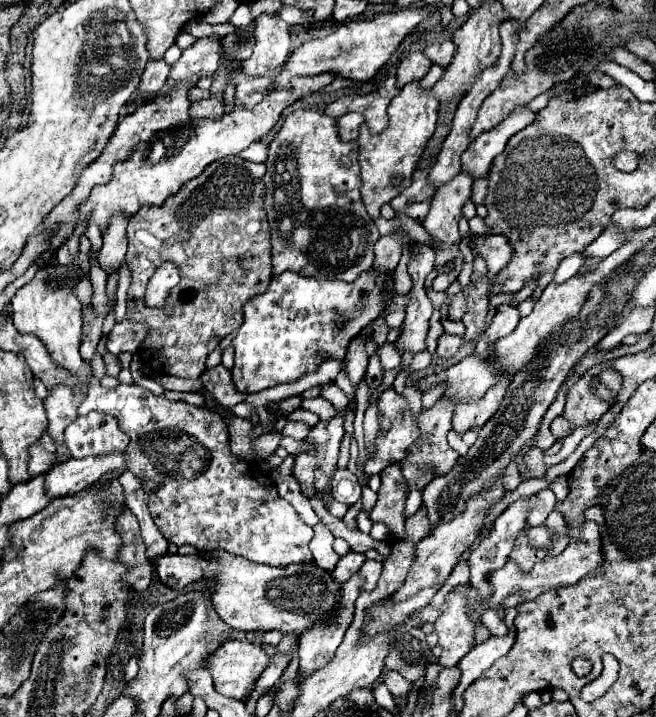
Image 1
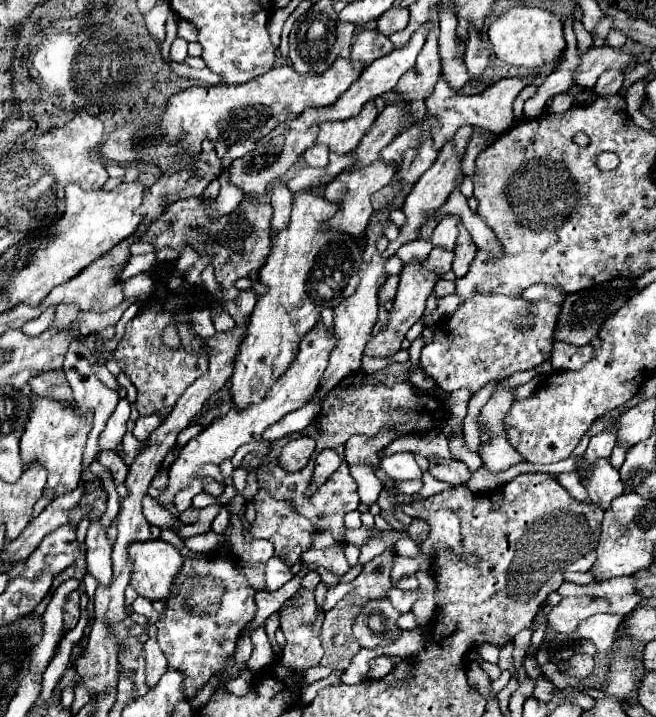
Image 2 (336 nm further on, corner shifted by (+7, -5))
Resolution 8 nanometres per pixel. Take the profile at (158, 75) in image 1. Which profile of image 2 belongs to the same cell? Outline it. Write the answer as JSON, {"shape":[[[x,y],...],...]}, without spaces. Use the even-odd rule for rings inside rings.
{"shape":[[[176,37],[174,43],[172,43],[172,47],[170,47],[170,57],[172,57],[176,63],[182,63],[182,61],[186,59],[186,47],[188,47],[188,41]]]}

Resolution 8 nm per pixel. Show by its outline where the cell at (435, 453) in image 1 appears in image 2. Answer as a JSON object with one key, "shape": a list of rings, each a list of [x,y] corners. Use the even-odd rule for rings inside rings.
{"shape":[[[476,295],[464,301],[452,317],[438,321],[438,325],[434,327],[432,343],[426,343],[422,349],[420,365],[446,393],[452,393],[460,387],[468,387],[472,393],[476,393],[490,379],[512,375],[516,371],[534,369],[542,361],[548,361],[552,353],[552,333],[556,329],[558,315],[560,307],[550,303],[530,303],[524,301],[522,297],[506,297],[506,295],[488,295],[488,297]]]}

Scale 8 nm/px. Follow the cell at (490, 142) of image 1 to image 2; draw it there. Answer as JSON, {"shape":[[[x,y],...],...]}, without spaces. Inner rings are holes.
{"shape":[[[448,215],[446,219],[442,219],[430,237],[432,245],[442,245],[442,249],[454,249],[458,237],[458,229],[456,229],[458,219],[460,219],[458,215]]]}

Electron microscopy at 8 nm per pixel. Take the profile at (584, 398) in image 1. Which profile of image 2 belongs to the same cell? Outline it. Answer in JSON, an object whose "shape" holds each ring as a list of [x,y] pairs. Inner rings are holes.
{"shape":[[[584,459],[578,465],[578,475],[586,475],[584,487],[590,493],[590,499],[594,505],[600,505],[602,509],[608,509],[612,499],[616,499],[620,493],[624,493],[624,485],[620,481],[618,471],[608,463],[608,459],[600,459],[594,467],[584,469]]]}

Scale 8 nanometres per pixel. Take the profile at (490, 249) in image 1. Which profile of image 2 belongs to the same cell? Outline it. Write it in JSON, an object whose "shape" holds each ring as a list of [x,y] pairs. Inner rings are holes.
{"shape":[[[434,247],[432,253],[428,255],[428,259],[424,261],[424,265],[428,265],[428,269],[432,269],[432,273],[442,277],[446,271],[452,269],[452,261],[454,261],[454,253],[452,251]]]}

